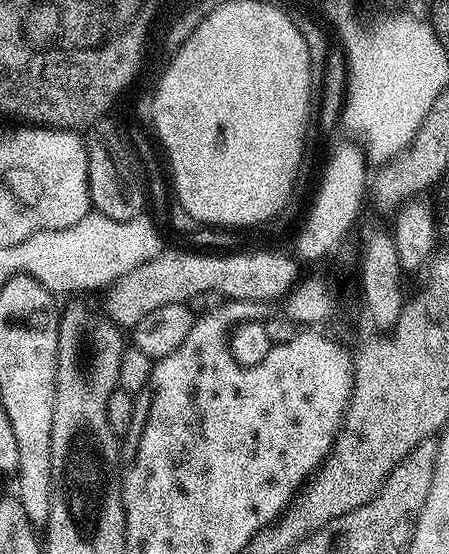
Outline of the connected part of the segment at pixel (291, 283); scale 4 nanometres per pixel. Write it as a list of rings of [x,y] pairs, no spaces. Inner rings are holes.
[[[163,250],[152,253],[142,259],[133,272],[127,272],[111,286],[106,287],[107,299],[101,303],[108,318],[120,328],[134,328],[165,304],[185,302],[190,304],[193,296],[201,292],[217,292],[225,300],[233,302],[250,302],[252,304],[275,304],[275,301],[286,299],[296,289],[300,281],[300,263],[290,253],[278,254],[275,250],[247,250],[244,254],[198,254],[195,250]]]

